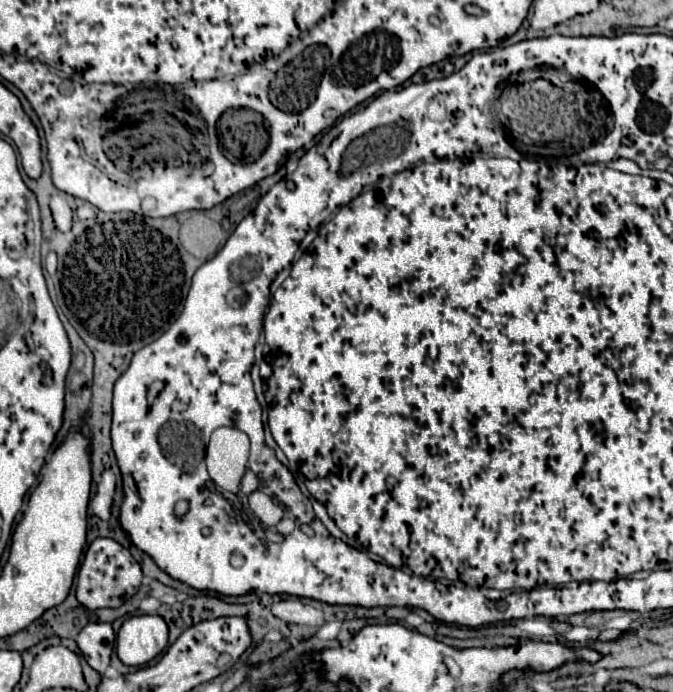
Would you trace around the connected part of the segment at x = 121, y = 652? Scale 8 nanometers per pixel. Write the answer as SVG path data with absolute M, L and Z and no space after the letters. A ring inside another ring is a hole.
M134 615L126 619L116 637L116 651L126 665L146 665L168 645L168 625L158 615Z

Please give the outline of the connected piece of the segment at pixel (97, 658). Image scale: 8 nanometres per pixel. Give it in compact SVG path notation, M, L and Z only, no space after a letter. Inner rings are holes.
M88 623L80 635L76 637L84 659L98 671L104 673L110 665L112 645L114 645L114 631L110 623Z

